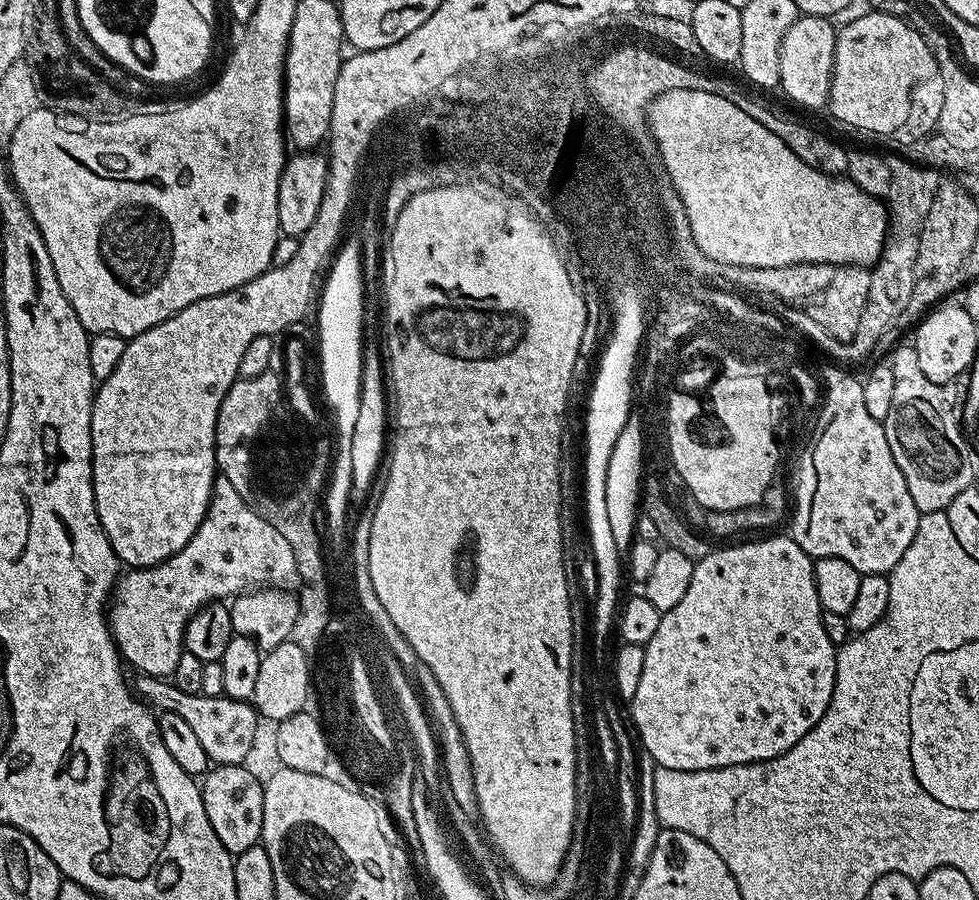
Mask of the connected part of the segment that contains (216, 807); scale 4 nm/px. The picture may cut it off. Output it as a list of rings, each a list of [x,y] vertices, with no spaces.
[[[217,764],[203,777],[200,797],[206,806],[206,818],[218,834],[218,842],[233,854],[250,850],[261,843],[264,813],[264,784],[244,764]]]

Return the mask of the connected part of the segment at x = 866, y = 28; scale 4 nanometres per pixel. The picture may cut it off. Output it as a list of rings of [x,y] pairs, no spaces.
[[[865,11],[865,16],[849,22],[836,34],[834,46],[834,66],[832,67],[832,85],[826,105],[834,119],[841,119],[849,129],[857,128],[860,132],[889,132],[895,134],[905,127],[912,115],[914,101],[912,91],[923,80],[937,75],[936,60],[922,38],[905,22],[890,14]]]

